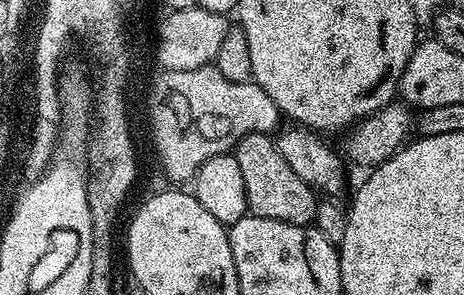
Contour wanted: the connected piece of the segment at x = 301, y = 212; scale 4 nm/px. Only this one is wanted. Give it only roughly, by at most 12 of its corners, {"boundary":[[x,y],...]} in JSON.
{"boundary":[[249,133],[232,152],[253,216],[314,225],[315,193],[276,151]]}

